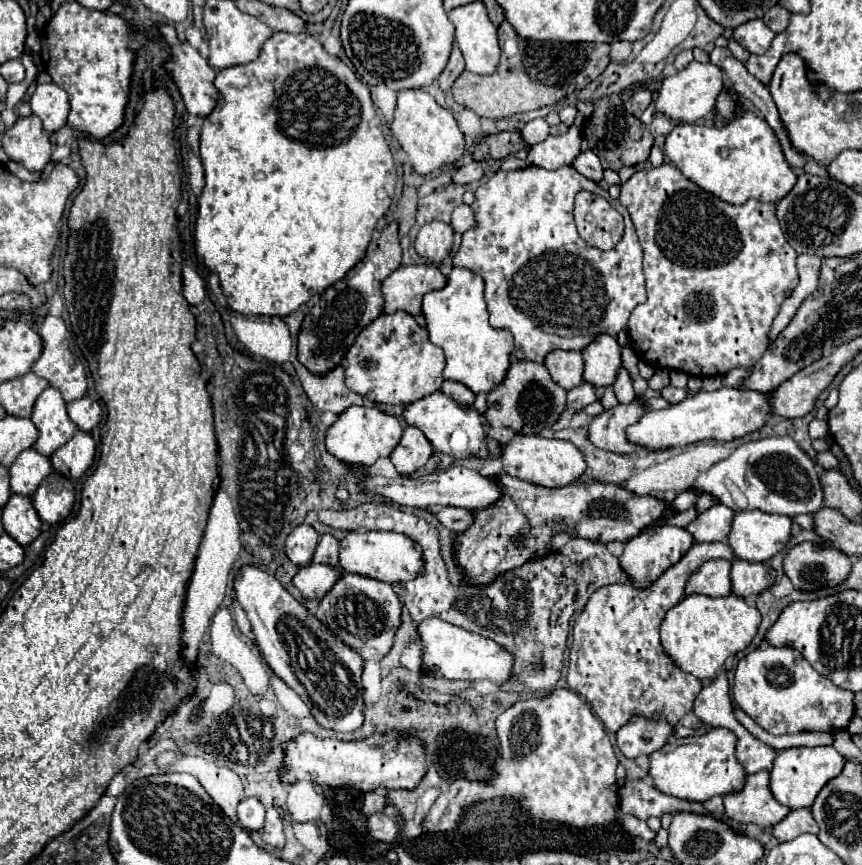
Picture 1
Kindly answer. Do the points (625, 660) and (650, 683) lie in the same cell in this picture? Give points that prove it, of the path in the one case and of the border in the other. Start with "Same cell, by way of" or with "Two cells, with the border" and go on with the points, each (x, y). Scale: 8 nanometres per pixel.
Same cell, by way of (639, 670)

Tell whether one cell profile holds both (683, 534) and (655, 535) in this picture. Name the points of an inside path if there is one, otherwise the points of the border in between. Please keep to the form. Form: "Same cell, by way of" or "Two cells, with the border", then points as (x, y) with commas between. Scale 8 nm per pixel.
Same cell, by way of (669, 534)

